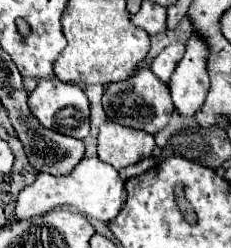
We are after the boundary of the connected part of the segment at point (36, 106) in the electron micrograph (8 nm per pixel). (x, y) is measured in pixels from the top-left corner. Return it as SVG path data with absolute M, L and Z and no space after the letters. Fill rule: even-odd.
M57 76L39 80L37 88L29 94L29 108L31 112L35 112L35 116L45 128L63 132L65 136L73 136L79 140L89 134L89 100L85 92L75 84L59 80Z

